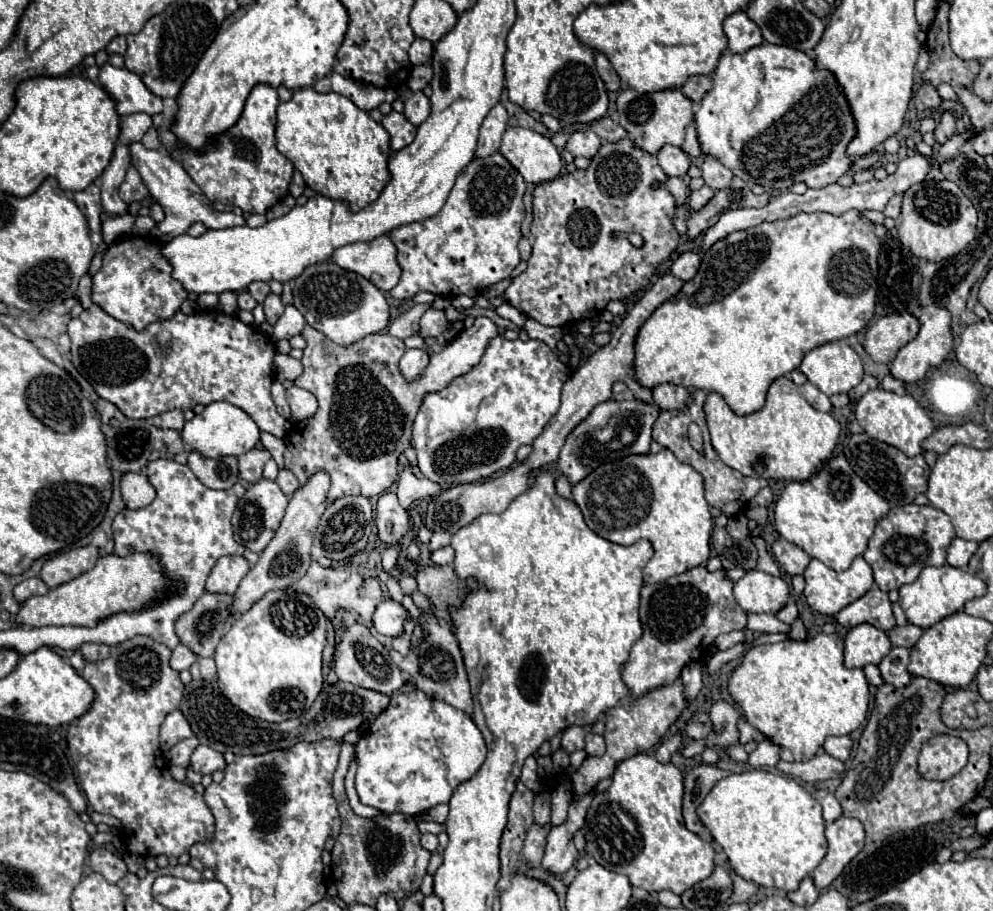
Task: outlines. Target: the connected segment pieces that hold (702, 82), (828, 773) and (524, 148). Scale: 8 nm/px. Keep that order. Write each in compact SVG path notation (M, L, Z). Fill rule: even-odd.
M691 76L691 78L683 84L681 92L683 92L691 102L701 102L701 98L705 96L705 92L709 92L709 88L711 88L711 78L709 78L709 76Z
M821 754L815 756L807 762L777 762L777 770L793 776L795 780L803 780L803 782L819 782L819 780L831 780L843 774L845 766L841 760L829 756L829 754Z
M521 126L505 130L499 154L511 162L527 184L555 180L563 170L563 160L555 144L539 132Z

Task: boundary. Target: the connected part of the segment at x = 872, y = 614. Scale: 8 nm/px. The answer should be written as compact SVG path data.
M873 586L865 596L855 600L853 604L845 606L837 616L837 622L845 628L853 628L857 624L873 624L879 630L893 630L895 618L891 612L891 602L887 598L887 592L881 592L877 586Z

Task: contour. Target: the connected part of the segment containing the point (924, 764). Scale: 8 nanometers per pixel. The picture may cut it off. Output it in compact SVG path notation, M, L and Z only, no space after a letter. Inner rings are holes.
M939 734L933 736L927 744L923 744L919 754L919 776L925 780L951 780L967 766L969 748L965 740Z

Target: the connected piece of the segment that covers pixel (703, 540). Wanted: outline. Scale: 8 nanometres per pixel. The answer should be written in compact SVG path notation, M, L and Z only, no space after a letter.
M663 448L659 454L645 456L627 456L617 462L609 462L593 470L585 480L581 480L573 488L573 502L583 512L585 524L601 538L615 544L635 544L637 538L647 538L655 550L653 558L643 568L643 580L647 584L669 580L671 576L683 574L693 566L701 566L707 562L711 552L711 532L713 532L713 516L709 512L709 504L703 496L703 478L691 466L681 464L675 454Z

